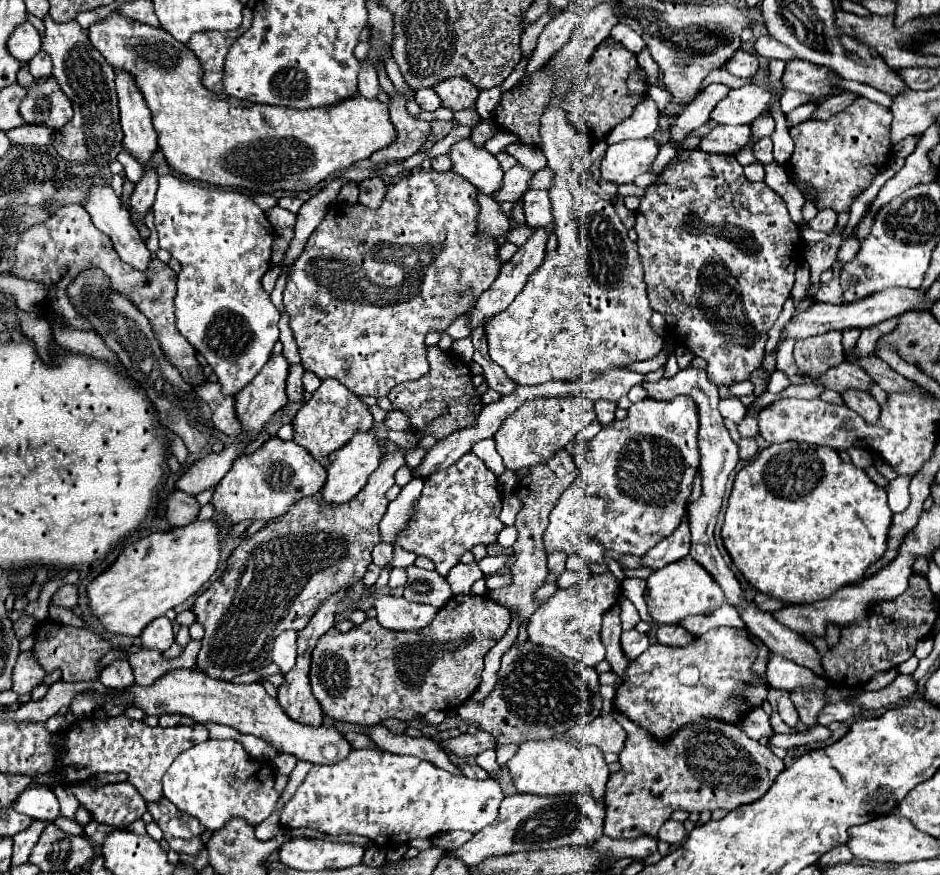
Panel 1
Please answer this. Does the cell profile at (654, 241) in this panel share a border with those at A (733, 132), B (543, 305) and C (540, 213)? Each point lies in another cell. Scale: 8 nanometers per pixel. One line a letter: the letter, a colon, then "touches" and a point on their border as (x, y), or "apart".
A: touches (714, 152)
B: touches (643, 277)
C: apart

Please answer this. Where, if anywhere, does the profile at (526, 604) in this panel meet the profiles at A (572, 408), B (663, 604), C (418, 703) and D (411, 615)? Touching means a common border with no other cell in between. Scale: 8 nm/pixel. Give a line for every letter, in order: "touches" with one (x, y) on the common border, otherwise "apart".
A: touches (541, 461)
B: apart
C: touches (497, 603)
D: apart

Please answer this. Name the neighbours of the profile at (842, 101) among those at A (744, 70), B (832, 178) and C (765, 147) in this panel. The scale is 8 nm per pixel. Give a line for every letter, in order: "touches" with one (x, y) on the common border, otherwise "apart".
A: apart
B: touches (836, 112)
C: apart

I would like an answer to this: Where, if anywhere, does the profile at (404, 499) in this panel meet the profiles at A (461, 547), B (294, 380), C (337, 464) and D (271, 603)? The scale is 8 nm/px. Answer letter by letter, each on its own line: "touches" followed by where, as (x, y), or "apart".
A: touches (411, 513)
B: apart
C: apart
D: touches (381, 521)

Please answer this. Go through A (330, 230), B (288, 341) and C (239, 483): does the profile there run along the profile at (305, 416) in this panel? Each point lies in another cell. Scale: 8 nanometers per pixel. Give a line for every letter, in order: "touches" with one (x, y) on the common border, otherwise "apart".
A: touches (342, 384)
B: apart
C: touches (308, 452)

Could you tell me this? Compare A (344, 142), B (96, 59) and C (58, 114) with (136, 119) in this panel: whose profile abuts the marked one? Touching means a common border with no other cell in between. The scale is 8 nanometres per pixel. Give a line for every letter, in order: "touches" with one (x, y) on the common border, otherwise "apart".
A: touches (145, 101)
B: touches (118, 110)
C: apart

